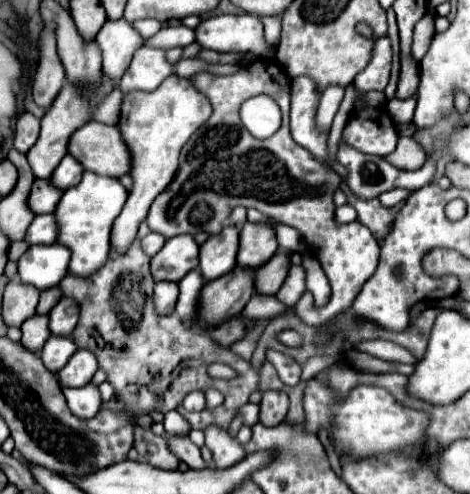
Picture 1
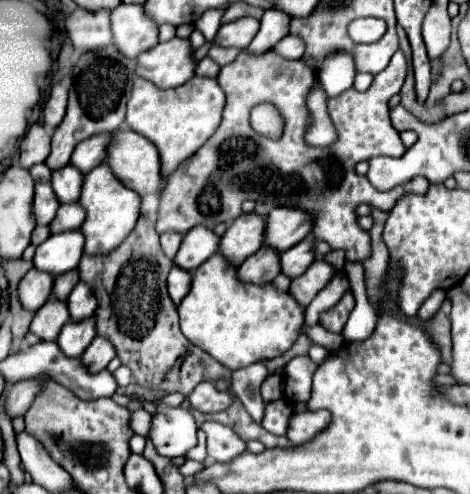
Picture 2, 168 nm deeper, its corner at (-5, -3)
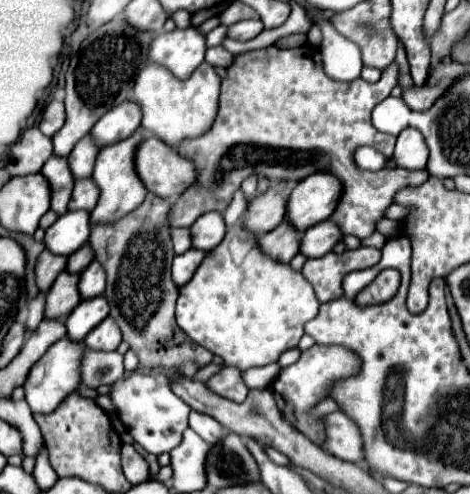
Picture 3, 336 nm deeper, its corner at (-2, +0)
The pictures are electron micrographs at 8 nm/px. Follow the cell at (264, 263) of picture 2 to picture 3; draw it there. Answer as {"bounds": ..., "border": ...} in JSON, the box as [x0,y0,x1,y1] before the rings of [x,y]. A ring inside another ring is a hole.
{"bounds":[259,219,299,263],"border":[[[285,219],[277,229],[261,235],[259,245],[267,255],[275,257],[277,261],[289,263],[299,253],[299,237],[299,231]]]}

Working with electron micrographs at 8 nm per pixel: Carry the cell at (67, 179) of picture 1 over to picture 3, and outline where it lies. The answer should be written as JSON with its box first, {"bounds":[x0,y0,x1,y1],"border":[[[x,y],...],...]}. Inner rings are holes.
{"bounds":[93,99,141,147],"border":[[[125,99],[123,103],[115,105],[115,109],[111,107],[93,127],[93,137],[99,141],[101,147],[127,139],[139,125],[141,125],[141,107],[131,101]]]}

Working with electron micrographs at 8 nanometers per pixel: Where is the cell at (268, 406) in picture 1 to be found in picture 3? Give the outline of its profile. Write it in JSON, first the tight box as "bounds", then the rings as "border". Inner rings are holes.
{"bounds":[325,413,365,463],"border":[[[345,413],[325,415],[325,429],[327,429],[325,449],[331,455],[351,463],[361,463],[365,459],[359,427]]]}

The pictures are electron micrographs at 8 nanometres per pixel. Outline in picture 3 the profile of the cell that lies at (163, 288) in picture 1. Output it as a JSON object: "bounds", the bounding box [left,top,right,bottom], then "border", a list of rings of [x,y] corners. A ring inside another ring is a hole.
{"bounds":[173,249,205,287],"border":[[[189,249],[187,253],[183,253],[183,255],[177,255],[175,259],[173,259],[173,281],[175,281],[175,285],[177,287],[183,287],[191,277],[193,277],[193,273],[197,271],[197,267],[199,267],[199,263],[205,259],[205,251],[201,251],[201,249]]]}

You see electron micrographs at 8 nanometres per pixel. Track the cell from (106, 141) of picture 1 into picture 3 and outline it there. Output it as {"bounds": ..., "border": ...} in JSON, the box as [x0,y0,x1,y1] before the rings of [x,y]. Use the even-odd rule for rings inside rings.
{"bounds":[135,137,197,197],"border":[[[147,137],[135,155],[135,165],[147,191],[159,197],[179,197],[195,183],[197,171],[191,159],[177,153],[157,137]]]}

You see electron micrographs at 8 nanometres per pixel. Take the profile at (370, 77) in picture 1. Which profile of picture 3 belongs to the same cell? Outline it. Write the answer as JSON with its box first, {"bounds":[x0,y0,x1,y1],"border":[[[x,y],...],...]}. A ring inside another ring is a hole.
{"bounds":[169,45,429,239],"border":[[[271,45],[271,47],[265,47],[265,49],[247,51],[247,53],[237,55],[237,57],[233,59],[233,65],[227,69],[227,79],[223,79],[223,83],[221,83],[219,111],[217,111],[217,117],[215,117],[211,129],[209,129],[207,133],[199,135],[199,137],[183,139],[183,141],[179,143],[179,153],[185,155],[185,157],[189,157],[189,159],[197,165],[197,181],[195,181],[195,185],[191,185],[191,187],[179,197],[179,201],[173,205],[171,217],[169,217],[171,227],[191,227],[191,225],[195,223],[195,219],[201,217],[201,215],[207,213],[207,211],[225,211],[227,205],[229,205],[229,201],[231,201],[231,197],[233,197],[233,193],[241,187],[241,181],[243,181],[245,177],[249,177],[251,173],[257,173],[257,175],[261,175],[261,177],[269,177],[271,181],[277,181],[277,179],[279,179],[279,181],[291,181],[291,179],[303,179],[303,177],[307,177],[307,175],[313,175],[313,173],[321,171],[321,173],[333,173],[333,175],[337,175],[337,177],[343,181],[341,203],[339,203],[339,207],[335,209],[335,213],[333,213],[331,219],[341,227],[343,235],[355,235],[355,237],[359,237],[359,239],[369,237],[369,235],[375,231],[377,221],[381,221],[381,219],[385,217],[385,209],[393,203],[395,193],[397,193],[399,189],[403,189],[403,187],[417,187],[417,185],[425,183],[427,177],[429,177],[427,171],[407,171],[407,169],[381,169],[381,171],[369,173],[369,171],[359,169],[359,167],[355,165],[355,161],[353,161],[353,153],[355,153],[355,149],[357,149],[359,145],[371,145],[371,147],[375,147],[377,151],[381,151],[383,155],[393,155],[395,137],[393,137],[393,135],[387,135],[387,133],[379,133],[379,131],[373,127],[373,123],[371,123],[371,111],[373,111],[375,105],[379,105],[383,99],[389,97],[389,93],[391,93],[391,89],[393,89],[395,85],[397,85],[397,63],[391,65],[391,69],[385,69],[383,75],[381,75],[381,79],[379,79],[377,83],[367,83],[367,81],[363,81],[363,79],[355,79],[355,81],[335,81],[335,79],[327,77],[327,73],[323,71],[321,53],[319,53],[319,49],[313,47],[313,45],[301,45],[301,47],[297,47],[297,49],[279,49],[279,47]]]}

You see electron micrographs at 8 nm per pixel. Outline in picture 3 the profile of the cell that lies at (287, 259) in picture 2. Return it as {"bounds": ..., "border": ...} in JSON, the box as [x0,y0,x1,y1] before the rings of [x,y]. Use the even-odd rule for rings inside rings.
{"bounds":[301,219,343,257],"border":[[[331,219],[317,223],[315,227],[309,227],[303,231],[303,245],[301,253],[307,257],[323,257],[333,251],[333,247],[343,239],[343,233],[339,225]]]}

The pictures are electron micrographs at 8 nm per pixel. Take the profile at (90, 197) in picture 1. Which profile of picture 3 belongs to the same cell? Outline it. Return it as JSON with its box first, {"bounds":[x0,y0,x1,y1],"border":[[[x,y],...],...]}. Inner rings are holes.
{"bounds":[91,127,147,225],"border":[[[139,127],[139,129],[135,129],[135,133],[131,137],[127,137],[127,141],[117,141],[117,143],[111,143],[105,149],[101,149],[97,163],[95,163],[95,171],[93,171],[93,179],[101,189],[99,203],[91,211],[93,225],[95,225],[95,221],[117,221],[119,217],[123,217],[123,213],[129,213],[131,209],[135,209],[143,203],[147,189],[143,187],[143,181],[135,173],[135,153],[137,153],[139,143],[145,137],[147,137],[147,131],[143,127]]]}

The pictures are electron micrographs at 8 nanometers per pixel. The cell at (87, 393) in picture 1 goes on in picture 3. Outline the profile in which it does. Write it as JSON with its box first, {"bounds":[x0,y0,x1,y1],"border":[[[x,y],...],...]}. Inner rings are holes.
{"bounds":[81,351,125,389],"border":[[[87,351],[83,357],[81,379],[83,385],[95,389],[99,385],[113,385],[125,375],[123,355],[117,351]]]}

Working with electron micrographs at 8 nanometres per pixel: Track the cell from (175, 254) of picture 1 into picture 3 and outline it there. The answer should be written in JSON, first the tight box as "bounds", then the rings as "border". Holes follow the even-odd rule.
{"bounds":[191,211,225,251],"border":[[[217,211],[203,213],[191,227],[191,237],[193,237],[193,247],[211,251],[217,247],[223,237],[225,237],[225,221],[223,215]]]}

